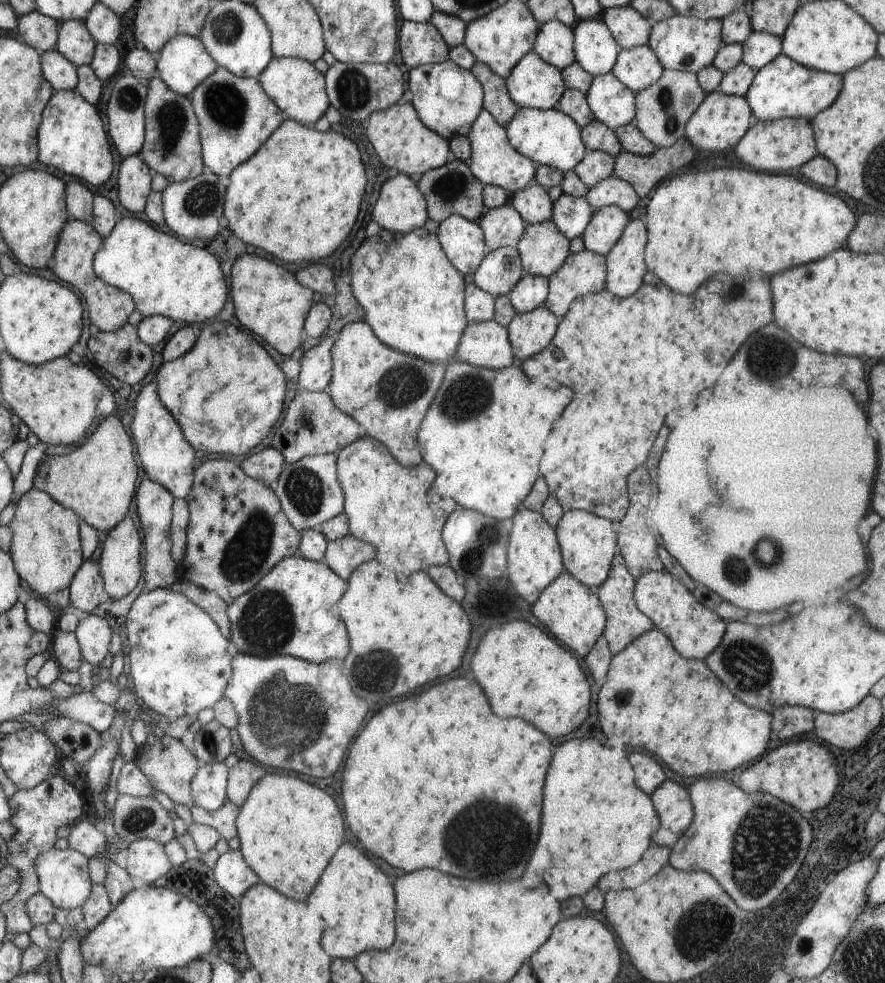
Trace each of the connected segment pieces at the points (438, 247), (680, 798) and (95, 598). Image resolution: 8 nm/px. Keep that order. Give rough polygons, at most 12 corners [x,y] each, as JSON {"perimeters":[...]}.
{"perimeters":[[[381,228],[349,285],[385,345],[444,366],[470,324],[436,233]],[[671,779],[652,793],[664,828],[656,845],[671,847],[694,818],[688,792]],[[89,557],[67,588],[71,610],[108,598],[99,560]]]}

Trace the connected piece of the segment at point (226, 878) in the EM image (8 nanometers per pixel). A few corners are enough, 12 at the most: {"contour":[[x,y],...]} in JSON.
{"contour":[[240,851],[219,855],[212,870],[234,902],[260,882]]}

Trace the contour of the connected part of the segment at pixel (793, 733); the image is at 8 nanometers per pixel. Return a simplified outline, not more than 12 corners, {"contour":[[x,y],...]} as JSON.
{"contour":[[784,705],[772,711],[780,740],[815,728],[814,710]]}

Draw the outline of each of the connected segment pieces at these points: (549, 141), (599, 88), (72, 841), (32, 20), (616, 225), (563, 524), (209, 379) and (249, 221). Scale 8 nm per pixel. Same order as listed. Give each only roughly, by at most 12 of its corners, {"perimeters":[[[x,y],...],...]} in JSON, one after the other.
{"perimeters":[[[519,107],[505,125],[522,156],[565,173],[585,158],[582,129],[556,107]],[[614,72],[586,95],[594,120],[613,130],[634,122],[635,92]],[[84,820],[71,827],[69,848],[91,858],[106,850],[104,832]],[[36,10],[19,17],[19,32],[41,52],[56,48],[59,21]],[[617,206],[595,209],[585,249],[608,254],[628,224]],[[582,509],[562,515],[564,568],[597,588],[618,554],[607,518]],[[208,324],[156,376],[202,454],[249,454],[282,416],[284,372]],[[286,119],[231,172],[226,224],[290,264],[352,232],[368,176]]]}

